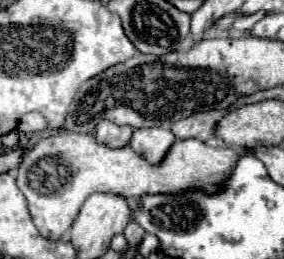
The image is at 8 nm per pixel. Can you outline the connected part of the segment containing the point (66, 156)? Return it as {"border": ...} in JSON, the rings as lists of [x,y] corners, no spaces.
{"border":[[[53,133],[27,151],[17,169],[17,185],[27,197],[39,233],[57,241],[71,229],[81,205],[91,193],[119,193],[125,199],[149,193],[187,193],[187,189],[217,193],[223,181],[231,177],[235,161],[247,151],[243,147],[209,147],[199,139],[179,139],[159,165],[147,165],[131,145],[111,149],[109,145],[97,143],[91,133]]]}

